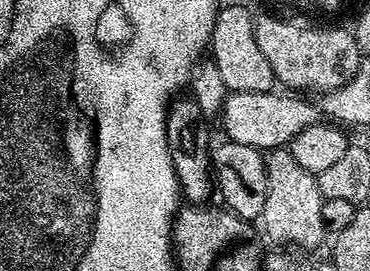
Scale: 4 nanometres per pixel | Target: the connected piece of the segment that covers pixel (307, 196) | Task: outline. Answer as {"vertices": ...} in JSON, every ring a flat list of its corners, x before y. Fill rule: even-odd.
{"vertices":[[289,147,284,148,271,148,269,151,265,153,265,162,266,162,266,174,267,174,267,192,266,192,266,201,264,202,264,206,261,211,260,217,260,228,262,224,262,228,267,232,268,235,271,236,272,239,275,240,275,245,278,246,289,246,294,250,314,250,310,248,314,248,318,243,322,240,322,235,327,235,328,229,326,223,324,222,324,218,322,217,322,195,320,194,320,190,318,189,318,181,311,172,308,170,304,170,304,166,300,166,300,162,296,162,296,158,292,158,292,154,290,153]]}

